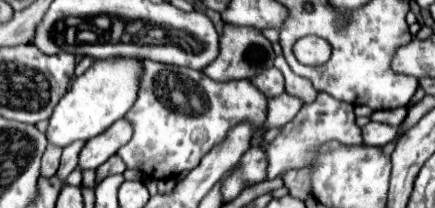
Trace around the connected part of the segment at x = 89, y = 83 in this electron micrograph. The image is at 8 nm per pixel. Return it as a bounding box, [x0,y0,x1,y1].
[46,56,144,148]

